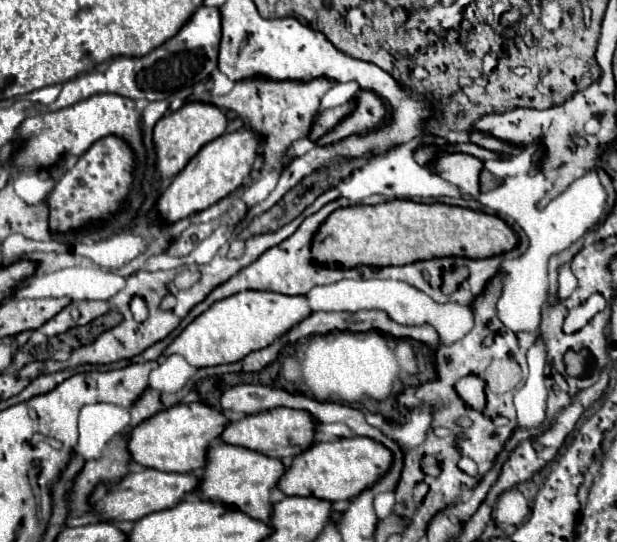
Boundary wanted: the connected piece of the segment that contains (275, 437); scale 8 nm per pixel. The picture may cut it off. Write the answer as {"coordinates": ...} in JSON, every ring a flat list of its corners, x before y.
{"coordinates":[[274,408,262,414,254,414,254,416,230,422,220,438,228,444,244,446,272,458,294,458,306,452,314,444,314,434,316,434,316,420,312,418,310,412,292,410,292,408]]}

